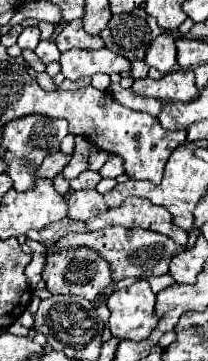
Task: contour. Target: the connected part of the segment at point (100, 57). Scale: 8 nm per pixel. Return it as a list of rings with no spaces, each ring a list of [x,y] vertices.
[[[107,47],[97,51],[71,49],[61,55],[59,63],[61,63],[61,73],[69,81],[77,81],[81,77],[95,75],[95,73],[111,75],[111,73],[125,73],[131,69],[131,63],[123,55],[113,53]]]

